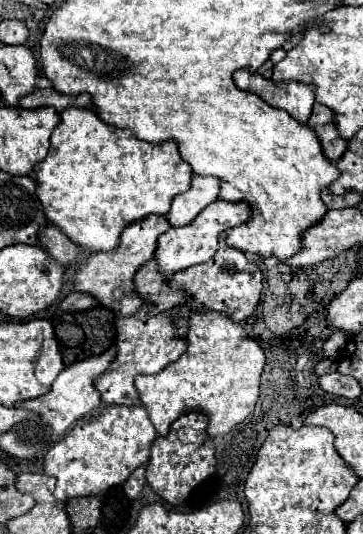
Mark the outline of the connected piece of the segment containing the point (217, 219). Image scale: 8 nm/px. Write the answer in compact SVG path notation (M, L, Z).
M217 199L209 207L205 207L189 225L173 227L173 229L161 233L159 241L157 241L157 251L153 257L157 261L159 273L165 277L171 277L177 271L183 271L187 267L209 261L215 253L219 233L229 227L237 227L237 225L245 223L249 219L249 213L251 213L251 209L245 203L225 203L225 201Z

